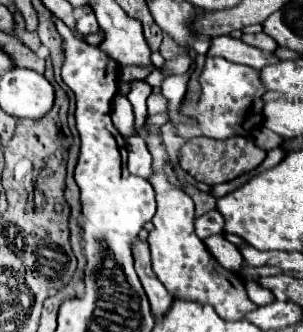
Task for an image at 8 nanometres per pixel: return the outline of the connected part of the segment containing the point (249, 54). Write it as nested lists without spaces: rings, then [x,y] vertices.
[[[214,36],[210,40],[210,50],[208,50],[208,56],[222,56],[230,62],[236,62],[236,64],[246,64],[250,68],[264,68],[268,64],[276,64],[278,58],[276,54],[272,52],[262,52],[254,46],[248,46],[246,42],[234,38],[234,36]]]

